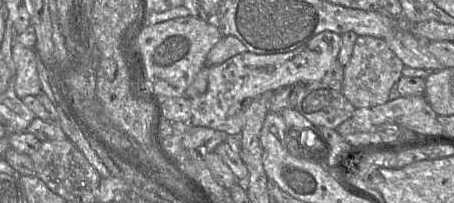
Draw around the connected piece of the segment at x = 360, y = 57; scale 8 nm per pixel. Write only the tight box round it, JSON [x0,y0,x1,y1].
[341,36,404,108]

